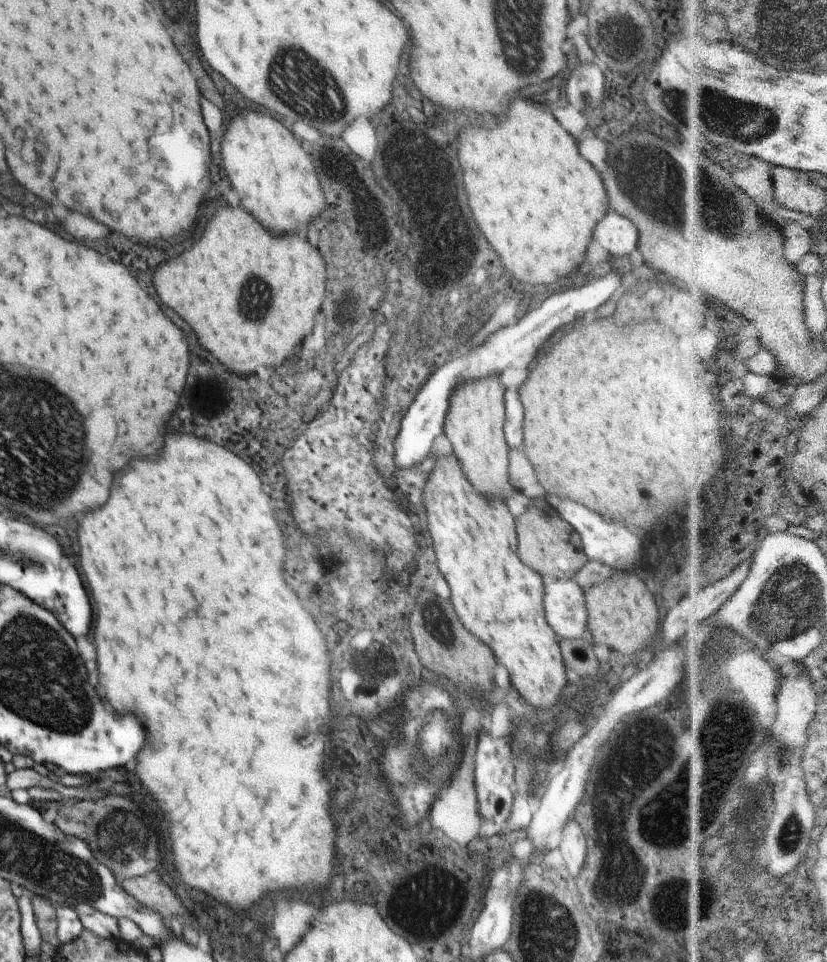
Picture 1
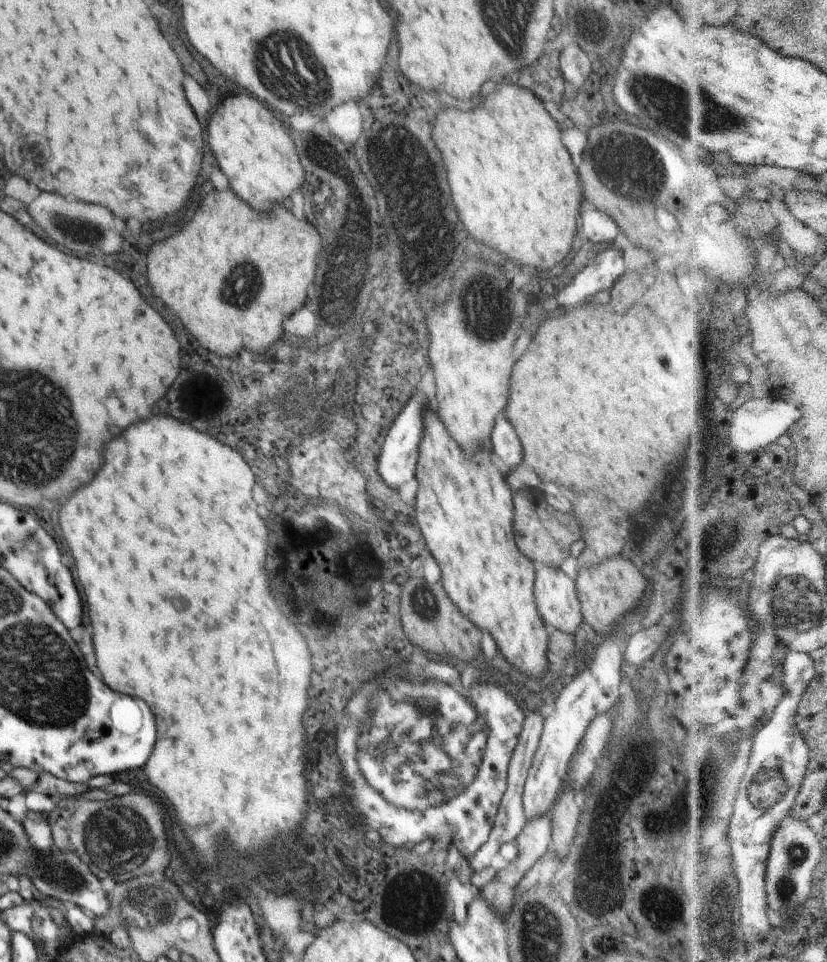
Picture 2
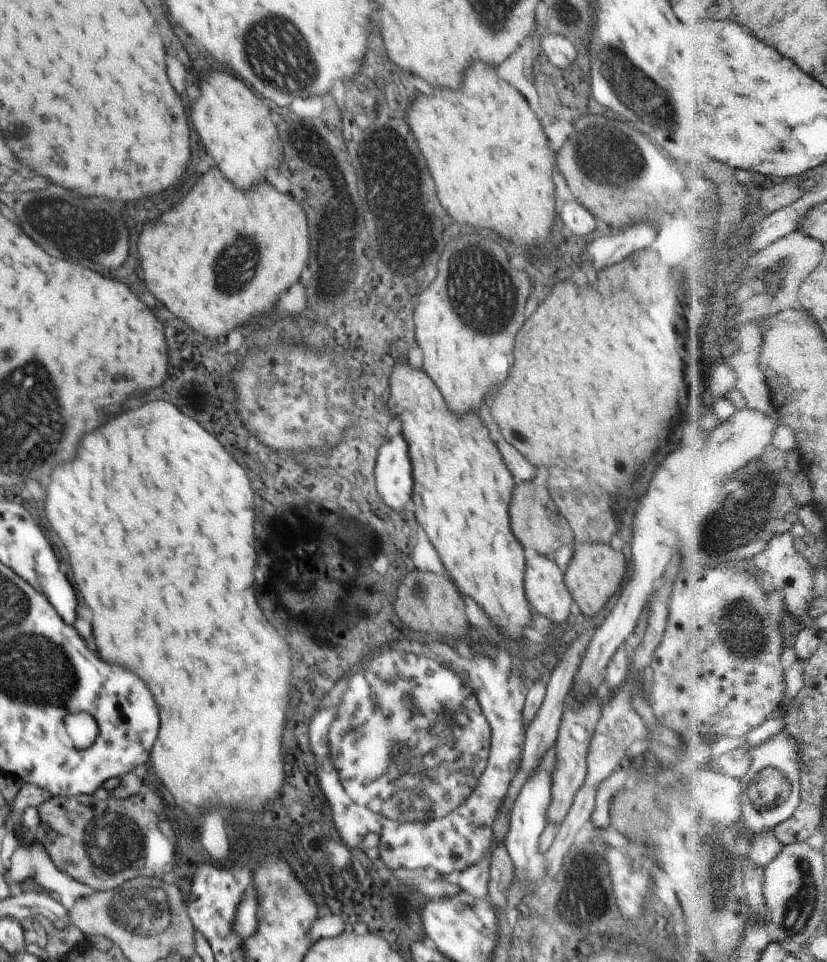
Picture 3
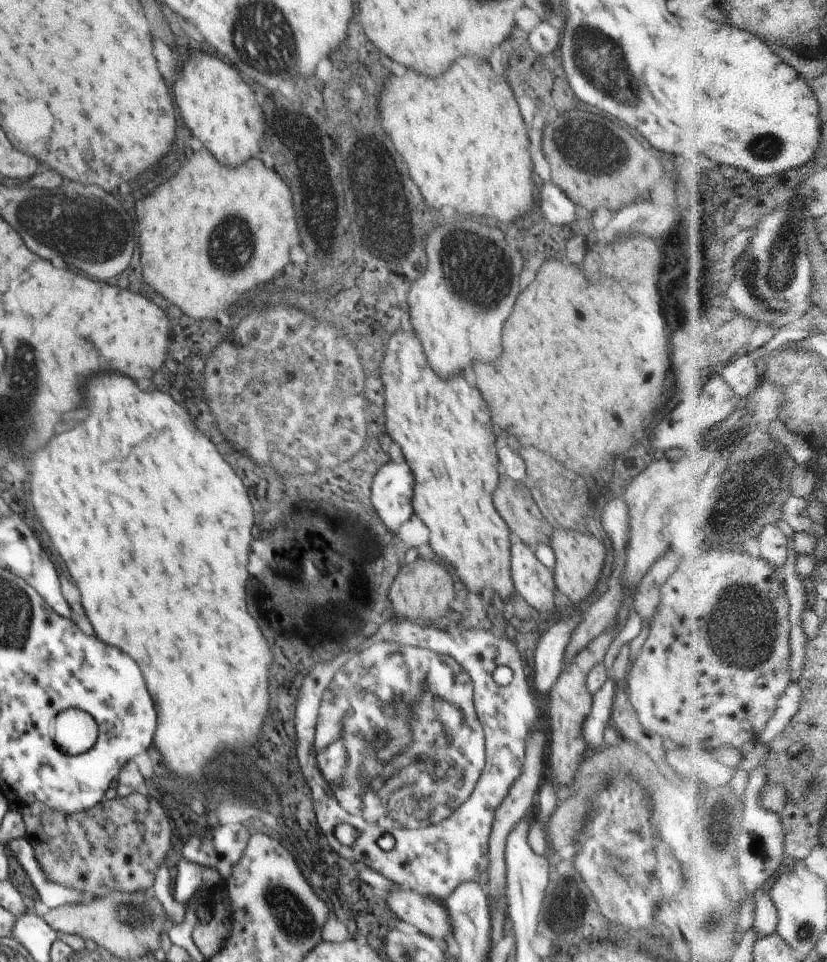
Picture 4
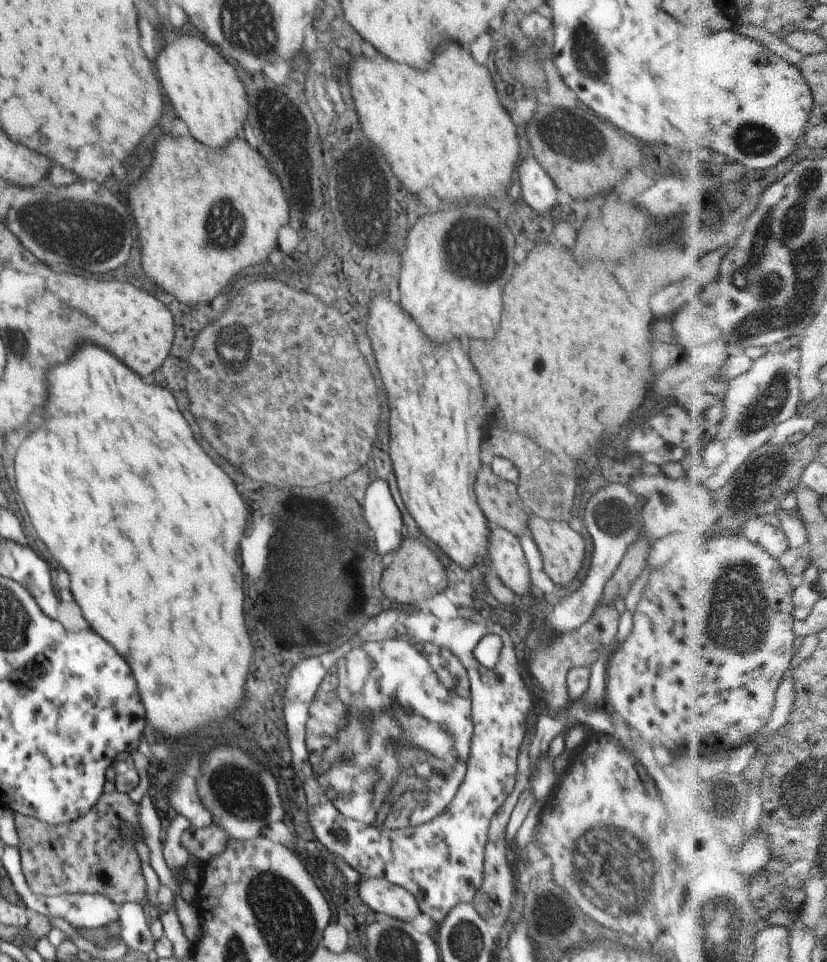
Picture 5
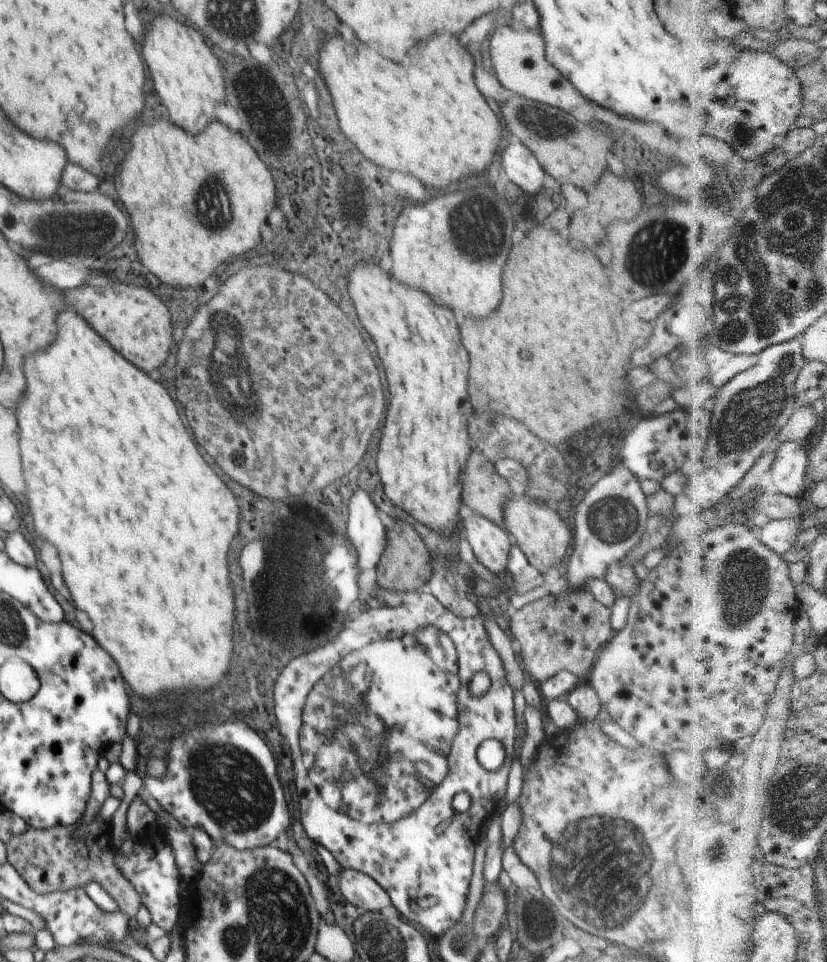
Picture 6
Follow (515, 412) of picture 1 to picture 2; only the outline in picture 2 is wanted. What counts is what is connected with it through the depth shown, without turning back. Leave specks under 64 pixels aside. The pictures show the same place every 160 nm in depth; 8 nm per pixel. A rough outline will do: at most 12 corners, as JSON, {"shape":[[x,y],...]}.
{"shape":[[505,415],[495,420],[492,452],[510,468],[522,463],[522,444]]}

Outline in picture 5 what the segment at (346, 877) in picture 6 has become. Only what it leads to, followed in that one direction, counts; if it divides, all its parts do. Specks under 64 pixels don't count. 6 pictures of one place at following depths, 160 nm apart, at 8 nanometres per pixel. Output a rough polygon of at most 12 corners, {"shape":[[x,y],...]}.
{"shape":[[362,877],[360,898],[380,916],[413,923],[422,913],[401,886]]}

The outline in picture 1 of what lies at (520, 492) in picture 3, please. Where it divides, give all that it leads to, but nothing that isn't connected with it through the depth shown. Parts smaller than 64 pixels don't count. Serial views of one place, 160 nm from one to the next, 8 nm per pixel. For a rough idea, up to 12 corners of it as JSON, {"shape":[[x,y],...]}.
{"shape":[[528,510],[518,556],[544,580],[575,579],[590,560],[560,515]]}

